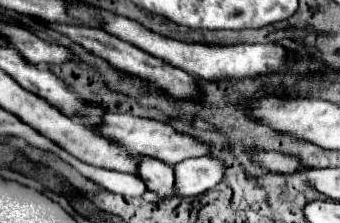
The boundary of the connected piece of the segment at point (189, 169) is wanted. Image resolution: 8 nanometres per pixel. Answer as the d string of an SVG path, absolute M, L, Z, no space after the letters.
M196 157L184 159L182 163L174 165L174 191L178 197L192 197L208 191L216 183L222 181L222 163L214 157Z

